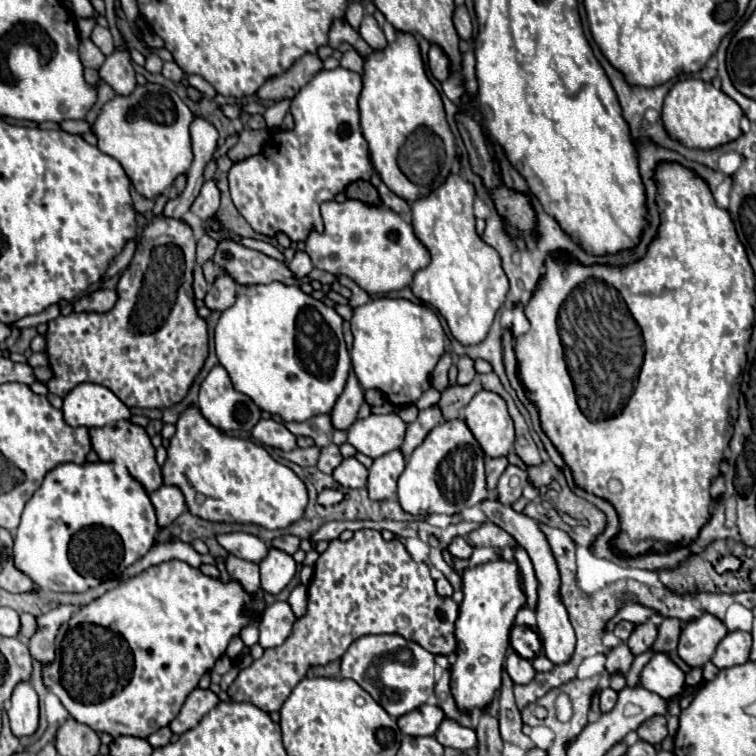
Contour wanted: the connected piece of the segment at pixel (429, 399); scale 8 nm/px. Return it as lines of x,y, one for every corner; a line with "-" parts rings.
429,388
429,390
425,390
423,392
423,396
417,400
417,408
419,410
423,410
423,408
429,408
429,406
433,406
433,404
437,404
439,402
439,396
441,396
441,392
437,390
437,388

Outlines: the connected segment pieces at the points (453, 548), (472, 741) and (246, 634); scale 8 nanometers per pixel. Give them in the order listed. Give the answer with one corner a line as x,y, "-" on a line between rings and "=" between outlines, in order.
457,536
457,538
453,538
453,542
449,544
447,550
449,550
455,558
469,558
471,552
473,552
473,546
471,546
463,536
=
445,718
441,722
435,738
443,746
451,746
451,748
457,748
457,750
469,750
469,748
475,748
475,744
477,744
475,730
465,728
457,720
451,720
451,718
=
255,618
247,628
241,630
241,640
243,640
243,644
245,644
247,648
251,648
251,646
257,644
257,638
259,638
257,626
259,626
259,618

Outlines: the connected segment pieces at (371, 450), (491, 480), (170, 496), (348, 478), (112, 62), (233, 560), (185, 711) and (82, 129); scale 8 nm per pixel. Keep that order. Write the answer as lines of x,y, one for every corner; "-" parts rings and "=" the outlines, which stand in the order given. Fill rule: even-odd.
371,414
349,428
347,442
369,458
397,450
405,438
405,422
395,414
=
505,456
489,458
489,460
485,462
485,474
487,474
487,488
489,488
489,492
495,490
497,480
499,480
499,476
503,474
503,470
507,468
507,464
509,464
509,460
507,460
=
163,484
155,492
151,492
149,498
151,498
153,506
155,506
157,520
159,520
161,528
169,526
185,510
185,496
177,486
=
345,458
333,472
333,478
341,484
341,488
365,488
367,486
367,468
355,460
355,458
=
125,44
125,48
115,50
99,68
99,78
103,82
107,82
115,94
129,94
135,88
135,70
133,70
133,62
131,62
131,54
129,48
=
229,554
225,560
225,568
227,568
229,576
235,578
239,584
243,584
243,588
247,592
259,592
261,590
259,564
249,562
249,560
241,560
241,558
=
195,688
195,690
187,696
187,700
185,700
181,712
179,712
179,716
169,724
169,728
171,728
175,734
183,734
183,732
191,730
193,726
199,724
199,720
201,720
211,708
217,706
217,702
219,702
219,698
217,698
211,690
=
63,120
59,126
61,126
61,130
69,132
69,134
85,134
85,132
91,132
91,126
85,120

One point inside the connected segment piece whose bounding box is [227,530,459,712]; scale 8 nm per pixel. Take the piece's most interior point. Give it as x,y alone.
366,585

